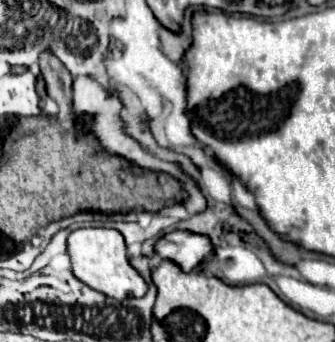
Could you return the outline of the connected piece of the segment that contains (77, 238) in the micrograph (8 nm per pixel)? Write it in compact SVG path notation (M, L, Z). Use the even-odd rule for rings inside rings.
M90 227L72 231L68 237L68 253L72 257L72 271L74 275L90 285L92 289L110 295L118 301L128 297L144 297L148 291L148 283L144 277L132 267L126 253L126 241L120 231L106 229L106 227Z

